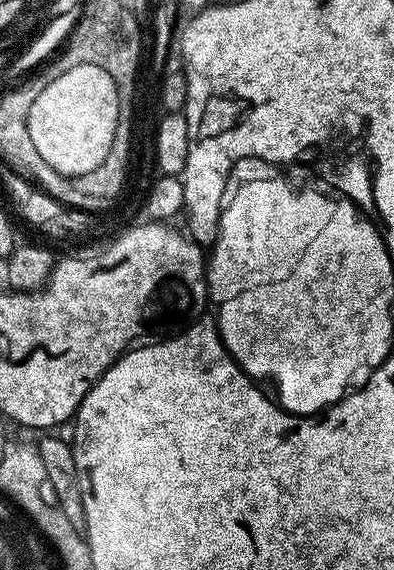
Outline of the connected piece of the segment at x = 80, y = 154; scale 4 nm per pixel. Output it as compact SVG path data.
M84 64L59 74L31 105L27 129L39 155L59 170L76 178L95 170L113 149L115 126L119 122L119 94L111 74L99 66Z

